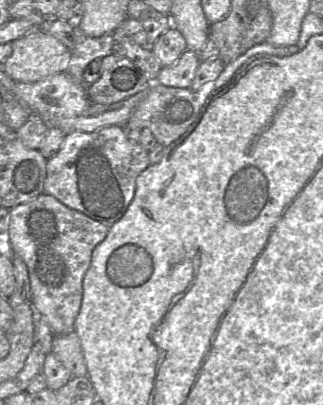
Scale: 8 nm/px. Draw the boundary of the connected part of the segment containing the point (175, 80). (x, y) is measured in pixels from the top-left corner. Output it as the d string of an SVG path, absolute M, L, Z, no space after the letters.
M187 49L170 67L162 67L156 83L176 88L190 88L200 64L198 53Z

